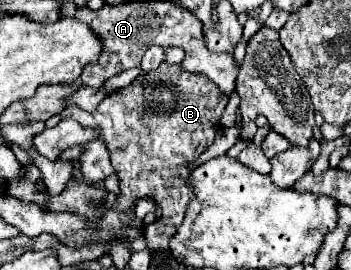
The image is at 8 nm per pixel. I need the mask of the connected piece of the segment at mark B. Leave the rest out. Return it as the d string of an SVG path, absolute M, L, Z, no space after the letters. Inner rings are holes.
M160 63L156 71L138 77L130 87L106 97L94 111L70 105L62 113L62 119L74 119L84 127L102 131L102 139L110 149L112 167L120 179L120 193L112 209L118 211L126 227L144 233L153 253L158 249L168 251L170 237L184 219L186 205L192 199L192 189L186 185L190 175L188 163L212 145L226 103L228 97L204 75L188 73L178 65ZM142 197L156 199L162 211L162 219L148 227L140 219L128 217L128 211Z

